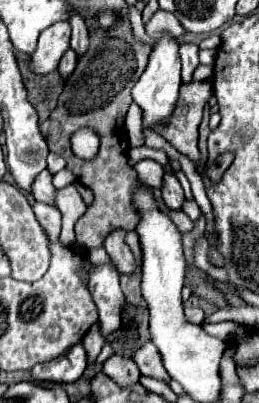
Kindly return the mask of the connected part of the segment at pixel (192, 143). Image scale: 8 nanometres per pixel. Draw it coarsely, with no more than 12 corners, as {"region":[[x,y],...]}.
{"region":[[183,82],[167,126],[155,126],[193,162],[212,82]]}

